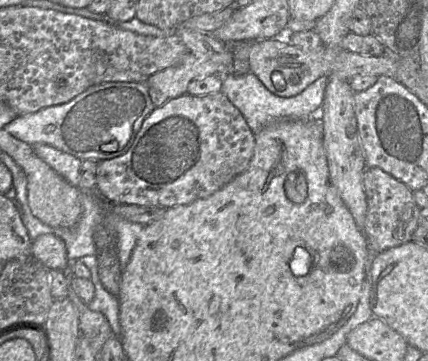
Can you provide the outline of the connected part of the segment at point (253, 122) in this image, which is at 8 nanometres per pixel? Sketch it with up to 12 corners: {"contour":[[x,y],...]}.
{"contour":[[252,72],[223,74],[221,91],[254,134],[315,118],[328,77],[299,94],[270,92]]}

